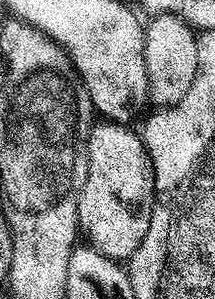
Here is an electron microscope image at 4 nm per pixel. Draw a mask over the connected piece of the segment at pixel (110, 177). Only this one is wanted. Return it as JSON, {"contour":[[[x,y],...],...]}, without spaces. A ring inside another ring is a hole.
{"contour":[[[101,121],[89,135],[89,172],[77,197],[77,221],[88,246],[109,259],[127,261],[143,245],[153,212],[153,162],[145,140],[124,123]]]}

